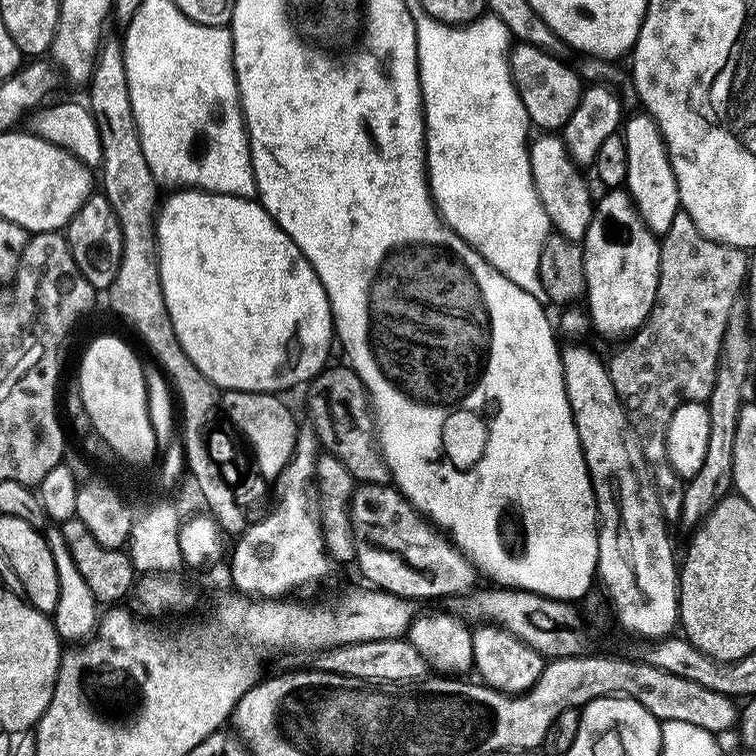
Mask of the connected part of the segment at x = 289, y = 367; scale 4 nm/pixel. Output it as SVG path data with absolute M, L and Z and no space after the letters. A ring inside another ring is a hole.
M176 190L171 193L172 196L168 201L163 201L162 207L158 212L158 219L156 221L156 246L160 254L160 277L162 278L162 290L164 291L164 301L166 302L166 310L170 314L170 322L176 331L178 342L182 346L182 350L194 362L194 366L199 370L205 378L212 384L216 385L217 389L227 390L230 392L270 392L273 394L283 393L283 388L292 388L295 384L301 386L307 385L309 382L316 379L321 372L324 371L326 365L329 363L328 351L331 350L332 344L334 348L334 325L332 322L332 307L328 301L326 290L322 286L322 282L318 278L318 274L310 266L310 262L302 254L302 250L298 250L298 246L287 236L282 229L276 224L275 218L261 206L255 199L245 198L243 196L223 196L217 192L202 192L199 190Z

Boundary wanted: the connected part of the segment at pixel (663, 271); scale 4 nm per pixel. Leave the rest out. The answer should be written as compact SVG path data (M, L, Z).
M682 210L677 212L674 222L670 222L670 230L663 233L660 240L658 290L648 319L641 328L636 329L634 335L627 341L629 344L613 360L607 361L610 382L614 382L614 390L624 402L628 420L642 446L642 454L651 471L652 482L656 485L662 514L669 522L680 519L685 481L668 465L666 450L668 423L679 404L707 401L709 394L714 390L716 369L720 366L724 351L724 335L729 320L734 316L732 307L735 306L739 296L741 299L742 289L748 279L750 263L748 256L749 253L745 249L719 244L706 238L696 229L694 222L686 213Z

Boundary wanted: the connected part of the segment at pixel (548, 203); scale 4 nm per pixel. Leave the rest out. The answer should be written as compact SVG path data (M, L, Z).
M540 134L530 144L532 157L532 177L538 190L538 198L548 215L549 225L559 235L577 242L583 241L586 230L592 221L594 196L588 193L588 184L584 181L581 169L572 155L568 153L563 139L556 134Z

